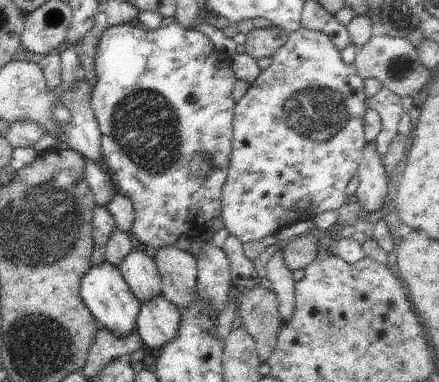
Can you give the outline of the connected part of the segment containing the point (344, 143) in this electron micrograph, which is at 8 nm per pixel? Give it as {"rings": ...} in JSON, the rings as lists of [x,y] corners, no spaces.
{"rings":[[[300,27],[289,34],[287,42],[272,56],[272,63],[262,70],[247,93],[235,103],[233,119],[233,150],[230,156],[230,165],[223,190],[221,193],[221,218],[224,227],[237,237],[243,244],[255,242],[268,236],[274,236],[283,227],[299,221],[313,220],[324,212],[338,210],[347,199],[350,178],[357,173],[360,160],[367,141],[365,140],[365,125],[363,122],[367,107],[364,95],[364,80],[358,75],[355,65],[346,64],[340,58],[340,52],[325,34],[316,30]]]}

